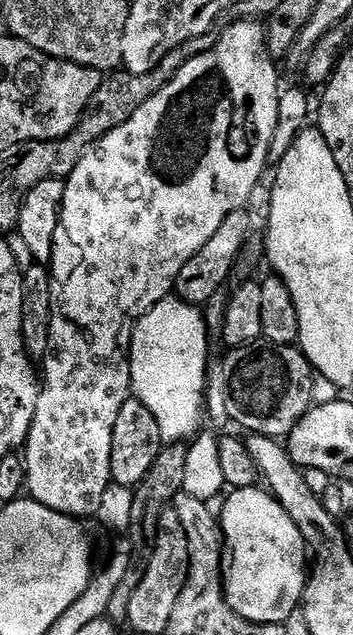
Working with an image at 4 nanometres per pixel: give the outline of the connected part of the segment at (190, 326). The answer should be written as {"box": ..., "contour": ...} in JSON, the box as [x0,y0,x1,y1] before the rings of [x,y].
{"box":[128,297,210,440],"contour":[[[169,297],[155,303],[135,320],[135,327],[128,360],[132,374],[131,394],[154,413],[161,440],[191,440],[201,430],[200,410],[206,407],[206,380],[210,370],[210,332],[204,311],[182,299]]]}

